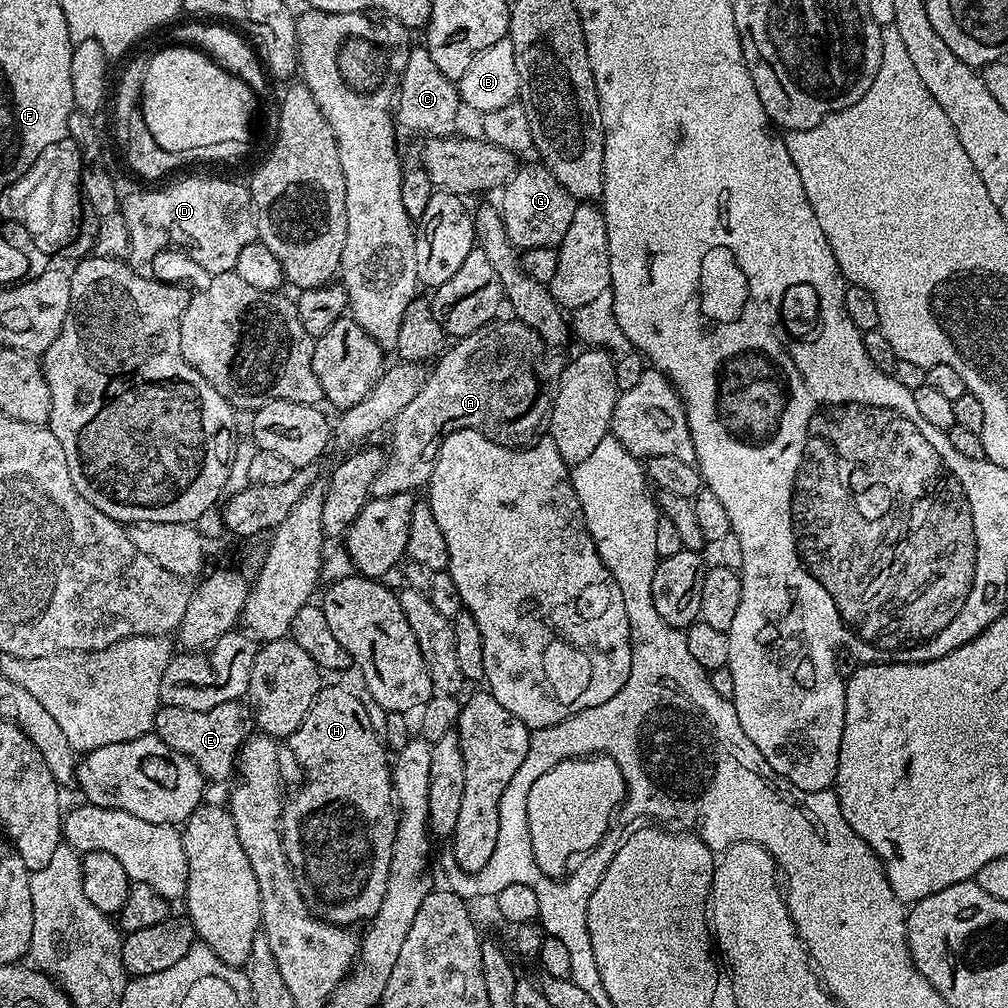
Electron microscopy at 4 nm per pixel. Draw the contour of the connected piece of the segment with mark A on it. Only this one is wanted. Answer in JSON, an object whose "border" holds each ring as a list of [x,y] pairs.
{"border":[[[497,318],[491,324],[474,330],[474,334],[459,337],[456,344],[447,349],[431,365],[424,377],[424,384],[414,394],[414,398],[402,409],[390,425],[392,432],[392,449],[387,449],[382,470],[378,470],[378,478],[374,478],[372,496],[386,498],[390,494],[403,492],[419,493],[427,485],[432,476],[434,462],[444,438],[452,432],[463,428],[474,428],[491,440],[511,441],[511,436],[520,436],[523,432],[532,432],[545,423],[552,410],[554,395],[554,368],[548,365],[549,353],[546,351],[544,339],[530,326],[515,318]]]}

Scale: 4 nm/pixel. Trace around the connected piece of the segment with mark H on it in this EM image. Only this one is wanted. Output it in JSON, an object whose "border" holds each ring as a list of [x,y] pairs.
{"border":[[[332,684],[321,687],[316,701],[310,706],[310,714],[294,730],[294,734],[287,737],[286,748],[292,751],[294,759],[300,763],[300,768],[304,771],[304,785],[296,793],[289,795],[282,805],[280,813],[280,833],[284,843],[284,857],[288,860],[288,865],[292,871],[292,876],[296,880],[298,890],[302,898],[308,903],[315,915],[328,924],[339,924],[341,926],[363,925],[371,921],[372,917],[378,914],[378,906],[382,906],[382,898],[386,898],[386,882],[390,874],[390,862],[392,861],[392,847],[396,837],[396,822],[398,819],[398,804],[394,799],[392,790],[392,764],[390,763],[390,752],[386,747],[382,736],[375,732],[370,724],[370,715],[359,695],[352,693],[350,689],[343,688],[340,684]]]}

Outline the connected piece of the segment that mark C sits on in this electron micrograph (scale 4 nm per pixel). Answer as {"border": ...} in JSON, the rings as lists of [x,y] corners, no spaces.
{"border":[[[413,47],[408,53],[406,70],[400,78],[400,91],[394,105],[394,119],[401,129],[425,132],[428,138],[445,138],[457,131],[456,115],[462,109],[462,101],[457,85],[430,58],[427,47]]]}

